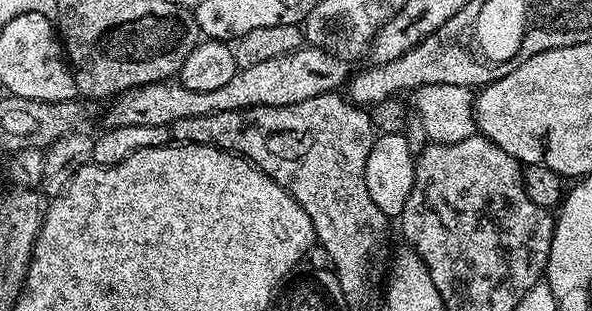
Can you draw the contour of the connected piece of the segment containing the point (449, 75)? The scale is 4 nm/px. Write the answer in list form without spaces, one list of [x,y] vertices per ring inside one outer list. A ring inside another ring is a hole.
[[[435,39],[426,40],[414,45],[409,51],[405,51],[405,55],[397,59],[374,64],[370,66],[371,69],[356,76],[354,74],[347,85],[348,98],[360,107],[370,107],[384,102],[389,97],[398,96],[401,91],[414,91],[427,84],[479,87],[479,77],[475,77],[475,73],[479,73],[479,68],[472,65],[470,56],[463,55],[460,61],[455,57],[447,57],[451,53],[450,47],[452,48],[450,44],[447,45],[439,49]]]

